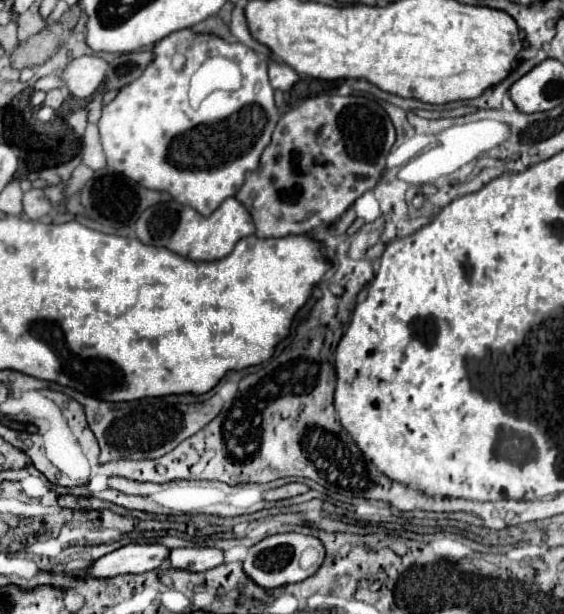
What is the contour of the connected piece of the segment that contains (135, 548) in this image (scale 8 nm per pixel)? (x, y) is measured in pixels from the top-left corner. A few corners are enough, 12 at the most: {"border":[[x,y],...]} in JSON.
{"border":[[131,543],[91,565],[93,577],[145,573],[169,559],[169,547]]}

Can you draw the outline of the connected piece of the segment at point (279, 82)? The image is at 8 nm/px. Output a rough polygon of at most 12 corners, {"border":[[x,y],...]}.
{"border":[[269,63],[273,89],[289,91],[299,75],[285,63]]}

